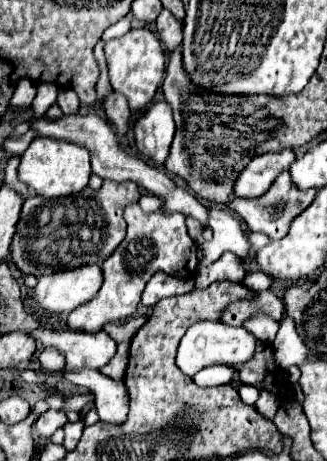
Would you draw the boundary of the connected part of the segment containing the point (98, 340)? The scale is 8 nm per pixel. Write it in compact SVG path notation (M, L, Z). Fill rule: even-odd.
M35 330L31 334L43 346L55 346L67 358L65 368L103 368L117 351L117 343L105 332L51 332Z

